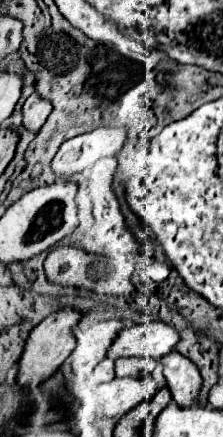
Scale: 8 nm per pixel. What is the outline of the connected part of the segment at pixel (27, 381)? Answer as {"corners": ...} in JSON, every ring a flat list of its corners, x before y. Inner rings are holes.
{"corners":[[62,308,52,312,48,318,44,318,28,336,24,354,20,356,20,368,18,368,18,384,22,386,38,386,42,380,52,376,64,360,72,354,76,346,74,338,74,326,82,320,82,312,78,308]]}

